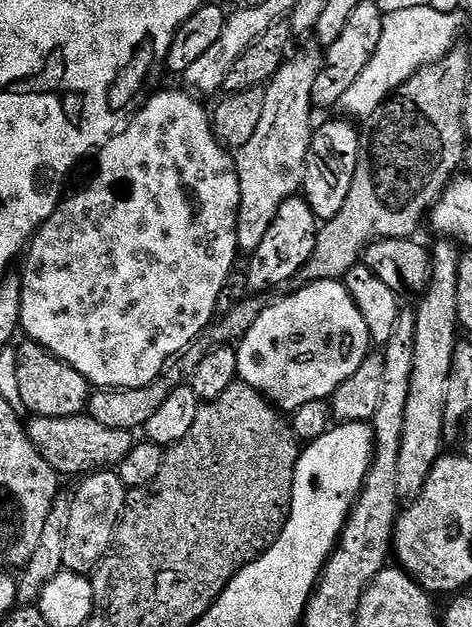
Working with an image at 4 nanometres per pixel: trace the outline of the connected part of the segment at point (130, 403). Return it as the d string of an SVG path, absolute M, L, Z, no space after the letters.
M251 300L255 301L241 302L232 313L225 314L223 318L220 316L218 320L208 325L194 345L164 364L162 371L157 375L157 379L153 379L153 383L149 383L140 389L96 388L87 398L86 416L92 417L94 421L105 427L128 431L142 430L146 421L153 417L153 413L157 411L168 396L190 378L197 367L197 363L201 363L201 359L205 359L207 353L210 353L216 347L227 347L230 341L232 343L238 342L247 333L249 327L255 322L255 318L265 307L264 302L259 302L262 300Z

